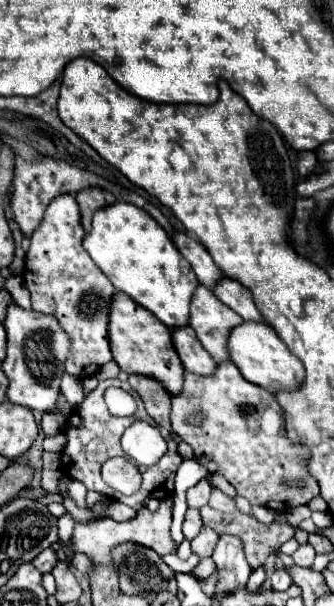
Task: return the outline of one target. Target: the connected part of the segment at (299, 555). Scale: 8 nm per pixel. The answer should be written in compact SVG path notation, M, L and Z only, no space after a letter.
M301 545L295 553L293 553L293 561L295 565L299 567L311 567L313 565L313 559L315 559L315 549L311 549L311 545Z

